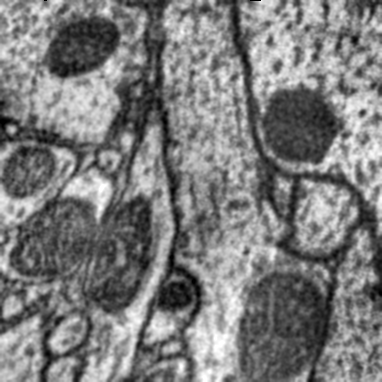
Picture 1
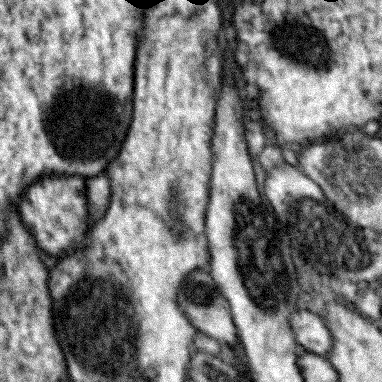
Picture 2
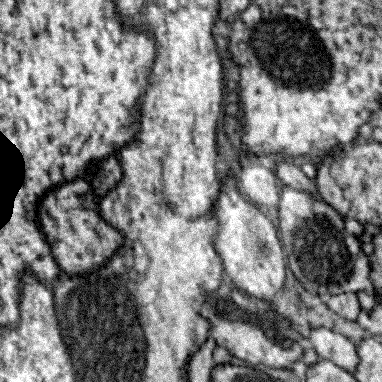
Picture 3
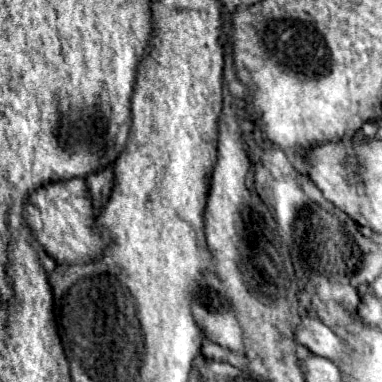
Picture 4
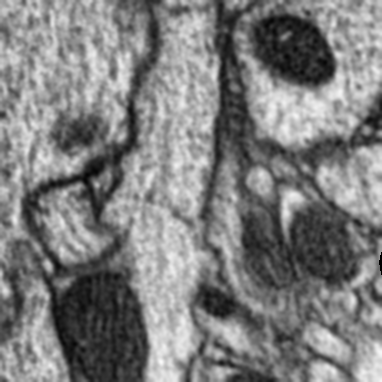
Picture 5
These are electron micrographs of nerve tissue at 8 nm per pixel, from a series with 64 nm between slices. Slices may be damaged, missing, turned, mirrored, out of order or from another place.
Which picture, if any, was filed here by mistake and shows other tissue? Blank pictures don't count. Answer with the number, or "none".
none

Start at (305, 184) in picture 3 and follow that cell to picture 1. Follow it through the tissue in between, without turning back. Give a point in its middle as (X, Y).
(108, 159)

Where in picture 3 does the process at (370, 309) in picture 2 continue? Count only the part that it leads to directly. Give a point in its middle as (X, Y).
(377, 323)

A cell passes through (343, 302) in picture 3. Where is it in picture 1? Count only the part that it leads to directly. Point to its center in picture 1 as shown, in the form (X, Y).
(36, 293)

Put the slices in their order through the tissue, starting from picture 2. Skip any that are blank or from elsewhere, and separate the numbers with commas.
2, 1, 4, 5, 3

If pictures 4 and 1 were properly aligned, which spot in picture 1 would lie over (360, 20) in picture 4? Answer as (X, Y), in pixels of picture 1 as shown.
(21, 20)

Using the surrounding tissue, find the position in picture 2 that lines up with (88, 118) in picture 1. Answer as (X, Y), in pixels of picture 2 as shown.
(293, 118)

